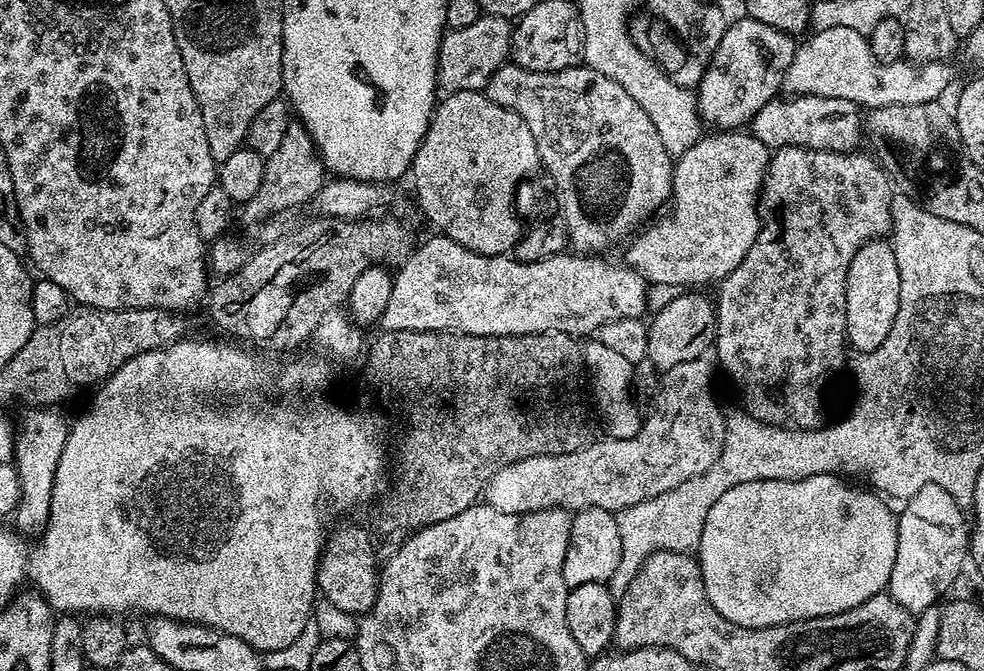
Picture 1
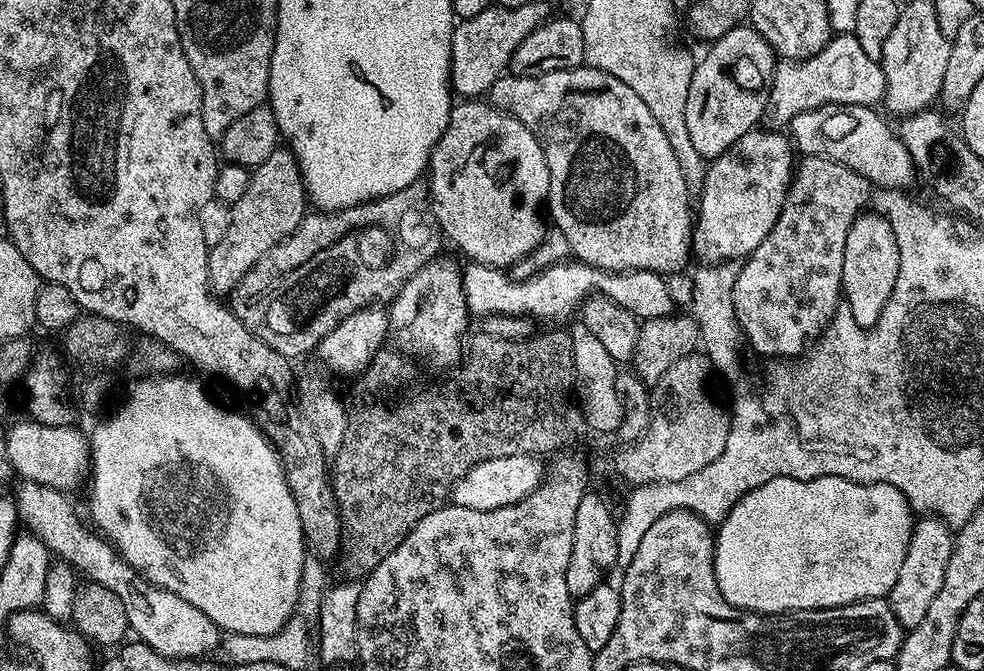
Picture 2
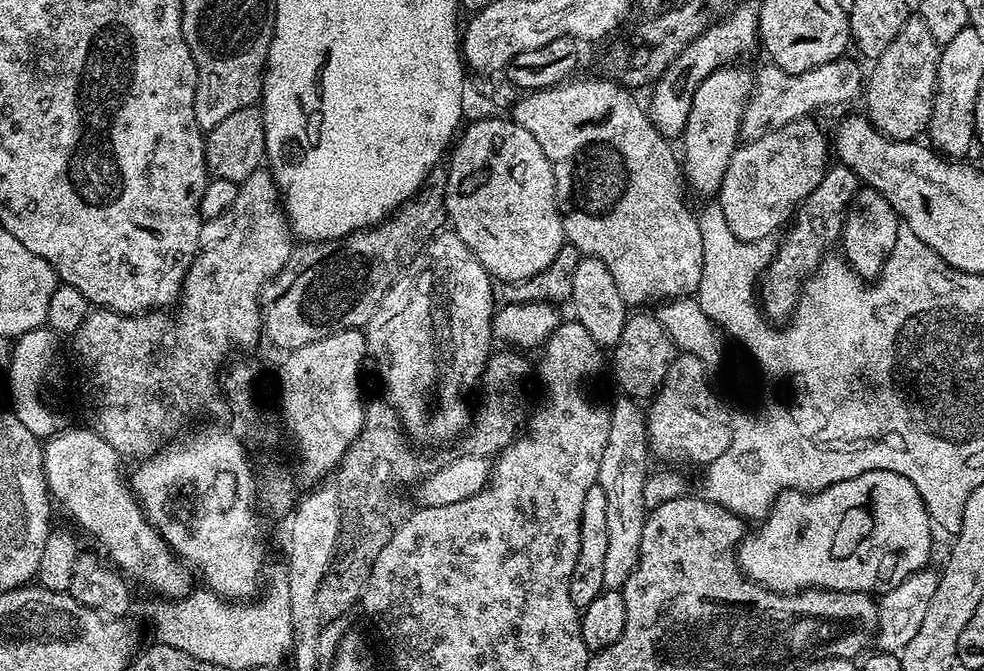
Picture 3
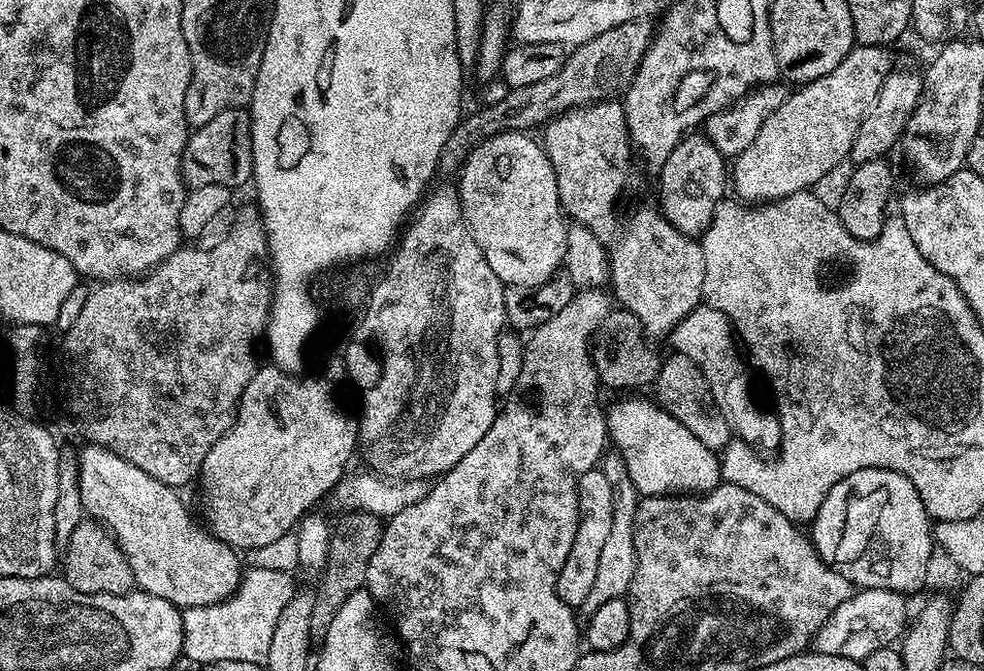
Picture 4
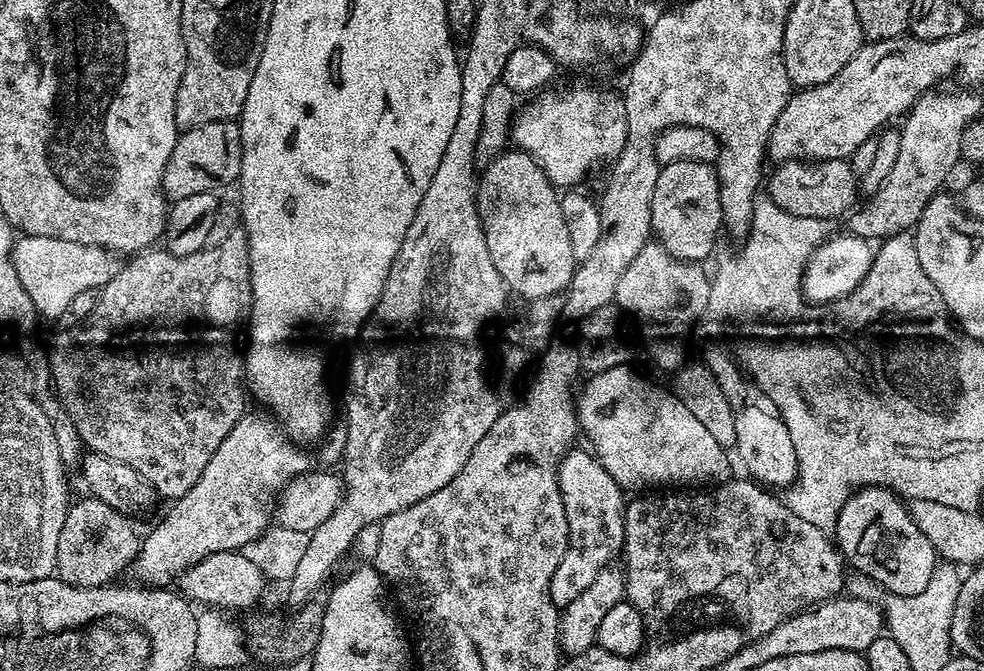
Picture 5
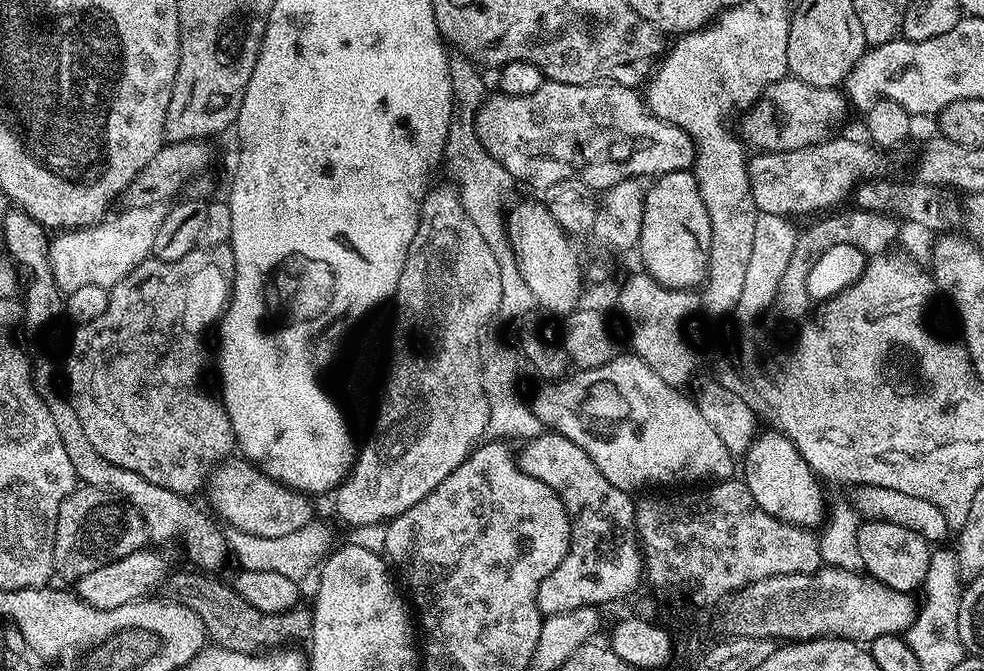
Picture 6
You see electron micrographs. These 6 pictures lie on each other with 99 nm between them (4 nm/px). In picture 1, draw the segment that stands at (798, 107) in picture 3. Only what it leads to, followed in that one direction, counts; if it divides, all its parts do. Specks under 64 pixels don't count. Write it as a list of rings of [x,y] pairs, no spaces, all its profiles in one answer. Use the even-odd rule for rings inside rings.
[[[847,26],[813,31],[811,35],[809,40],[801,39],[797,43],[794,62],[790,62],[784,75],[783,91],[789,97],[846,98],[846,102],[869,109],[939,101],[940,95],[952,84],[951,63],[942,60],[932,60],[928,64],[904,60],[893,64],[878,62],[870,50],[867,35]]]

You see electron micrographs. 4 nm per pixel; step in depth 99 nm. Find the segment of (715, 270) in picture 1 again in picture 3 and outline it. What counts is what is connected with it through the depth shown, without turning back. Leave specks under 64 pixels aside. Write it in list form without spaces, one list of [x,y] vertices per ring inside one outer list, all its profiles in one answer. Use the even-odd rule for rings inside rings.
[[[812,118],[795,120],[737,147],[730,166],[726,166],[718,203],[738,239],[766,240],[773,235],[771,232],[779,233],[814,186],[822,182],[830,167],[830,140],[814,121]]]

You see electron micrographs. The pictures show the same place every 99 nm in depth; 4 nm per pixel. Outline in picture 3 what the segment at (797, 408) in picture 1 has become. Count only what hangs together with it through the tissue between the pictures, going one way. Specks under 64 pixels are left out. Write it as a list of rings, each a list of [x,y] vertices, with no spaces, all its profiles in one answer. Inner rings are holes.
[[[833,163],[827,174],[814,186],[814,190],[796,209],[786,231],[784,241],[775,245],[772,261],[758,284],[758,303],[767,319],[772,322],[784,322],[796,309],[796,297],[799,296],[805,280],[829,255],[832,243],[841,239],[844,231],[844,215],[850,202],[858,191],[858,177],[845,164]]]

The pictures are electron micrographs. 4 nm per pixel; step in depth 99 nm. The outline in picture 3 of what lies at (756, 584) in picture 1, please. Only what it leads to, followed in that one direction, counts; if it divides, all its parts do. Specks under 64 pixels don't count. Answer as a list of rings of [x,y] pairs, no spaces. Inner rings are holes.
[[[890,470],[858,474],[858,478],[811,494],[784,492],[757,524],[760,525],[753,532],[751,529],[736,549],[736,562],[749,580],[772,592],[825,588],[831,592],[883,594],[910,578],[910,574],[921,572],[932,556],[934,525],[926,506],[918,490],[914,490],[914,482]]]

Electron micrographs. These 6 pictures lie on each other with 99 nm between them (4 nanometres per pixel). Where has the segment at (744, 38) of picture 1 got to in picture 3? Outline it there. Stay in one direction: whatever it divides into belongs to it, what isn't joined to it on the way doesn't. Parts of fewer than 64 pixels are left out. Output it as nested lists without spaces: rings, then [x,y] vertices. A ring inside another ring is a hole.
[[[725,66],[714,70],[694,90],[690,114],[682,133],[682,175],[687,187],[692,188],[704,198],[712,198],[719,193],[722,178],[726,178],[726,166],[735,154],[740,139],[740,123],[744,117],[744,108],[752,97],[754,76],[740,66]]]

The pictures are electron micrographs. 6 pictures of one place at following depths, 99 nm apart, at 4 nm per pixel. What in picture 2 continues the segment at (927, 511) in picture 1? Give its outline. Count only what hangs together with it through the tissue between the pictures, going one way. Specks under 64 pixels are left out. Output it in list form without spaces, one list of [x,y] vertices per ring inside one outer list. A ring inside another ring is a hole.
[[[931,514],[913,523],[904,569],[898,574],[898,582],[894,582],[891,592],[886,597],[901,628],[907,630],[918,626],[918,622],[922,622],[922,617],[926,614],[926,609],[930,607],[930,602],[934,602],[938,590],[942,590],[942,578],[946,578],[946,565],[952,553],[953,539],[948,525]]]

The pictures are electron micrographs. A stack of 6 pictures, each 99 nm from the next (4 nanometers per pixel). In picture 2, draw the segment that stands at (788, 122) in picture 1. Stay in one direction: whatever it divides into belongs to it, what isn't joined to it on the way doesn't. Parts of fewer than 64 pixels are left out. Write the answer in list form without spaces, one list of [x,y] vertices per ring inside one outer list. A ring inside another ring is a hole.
[[[827,104],[814,110],[806,110],[798,114],[790,125],[790,139],[797,153],[805,157],[817,156],[827,158],[862,174],[868,180],[869,185],[887,190],[908,190],[912,184],[912,179],[917,179],[918,169],[916,163],[910,158],[908,148],[901,142],[899,135],[895,131],[888,129],[888,124],[876,113],[875,107],[866,104]]]

